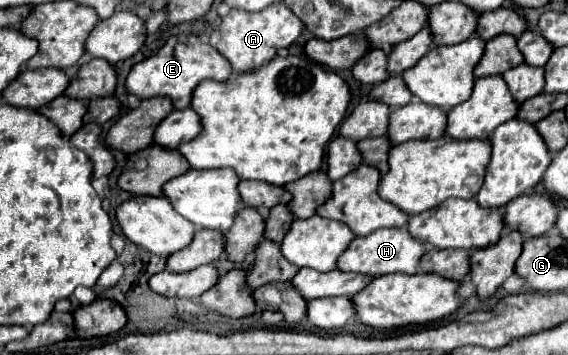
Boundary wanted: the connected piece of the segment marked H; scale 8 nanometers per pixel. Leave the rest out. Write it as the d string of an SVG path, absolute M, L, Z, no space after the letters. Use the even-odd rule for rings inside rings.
M379 229L367 237L355 237L355 241L349 245L347 253L339 257L339 269L341 271L353 271L353 273L365 273L365 275L385 275L385 273L417 273L419 271L419 259L425 253L425 243L415 239L409 229Z

